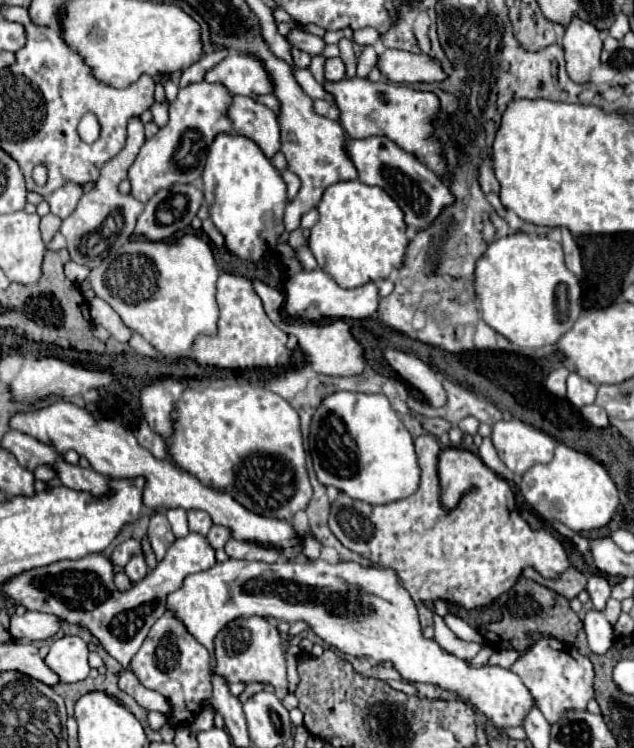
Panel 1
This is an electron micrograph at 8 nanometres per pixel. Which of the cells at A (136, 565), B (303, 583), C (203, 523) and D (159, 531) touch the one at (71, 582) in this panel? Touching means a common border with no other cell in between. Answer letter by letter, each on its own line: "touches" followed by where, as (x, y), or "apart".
A: touches (142, 578)
B: touches (183, 581)
C: touches (197, 532)
D: touches (166, 551)

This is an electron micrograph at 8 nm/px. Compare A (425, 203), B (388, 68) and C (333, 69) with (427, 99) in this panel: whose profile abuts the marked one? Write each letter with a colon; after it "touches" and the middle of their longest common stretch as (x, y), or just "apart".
A: touches (400, 147)
B: touches (396, 84)
C: touches (335, 80)

